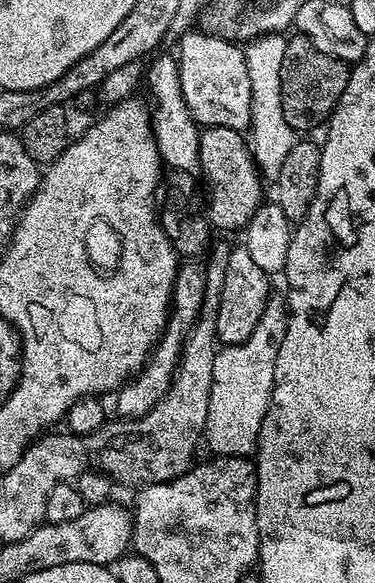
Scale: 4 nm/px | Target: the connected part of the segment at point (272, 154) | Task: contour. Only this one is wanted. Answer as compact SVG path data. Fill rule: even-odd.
M280 38L280 47L268 47L268 63L260 59L256 67L264 67L264 71L248 71L251 79L252 93L252 121L250 132L254 143L251 142L250 150L253 160L261 176L270 183L274 183L282 167L282 160L297 142L297 134L285 119L281 105L281 67L287 40Z

